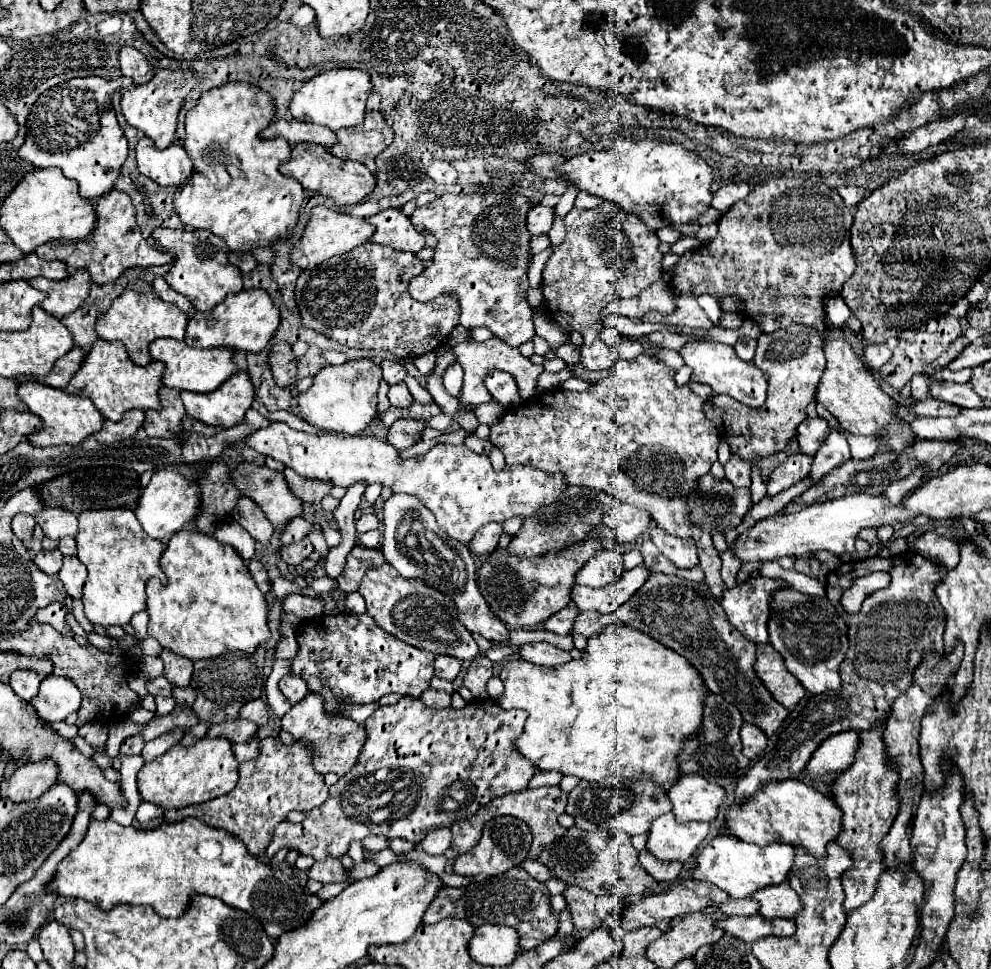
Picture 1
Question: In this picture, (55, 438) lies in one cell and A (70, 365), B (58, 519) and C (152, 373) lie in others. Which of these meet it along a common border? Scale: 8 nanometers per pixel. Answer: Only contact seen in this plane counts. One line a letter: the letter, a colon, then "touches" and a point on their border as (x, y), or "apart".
A: touches (49, 385)
B: apart
C: touches (89, 398)

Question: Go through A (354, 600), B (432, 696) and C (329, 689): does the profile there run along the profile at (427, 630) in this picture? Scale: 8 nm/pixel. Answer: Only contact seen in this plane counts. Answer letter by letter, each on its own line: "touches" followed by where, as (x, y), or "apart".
A: touches (363, 600)
B: apart
C: touches (397, 637)

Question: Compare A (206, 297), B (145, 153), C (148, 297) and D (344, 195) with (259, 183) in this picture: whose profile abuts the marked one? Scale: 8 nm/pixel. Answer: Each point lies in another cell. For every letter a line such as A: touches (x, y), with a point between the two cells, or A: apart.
A: touches (212, 233)
B: touches (192, 166)
C: apart
D: touches (290, 176)

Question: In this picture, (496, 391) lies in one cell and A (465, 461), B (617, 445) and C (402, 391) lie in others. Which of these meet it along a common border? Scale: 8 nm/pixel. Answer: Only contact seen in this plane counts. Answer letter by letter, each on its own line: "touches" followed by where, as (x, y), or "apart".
A: apart
B: touches (514, 406)
C: apart

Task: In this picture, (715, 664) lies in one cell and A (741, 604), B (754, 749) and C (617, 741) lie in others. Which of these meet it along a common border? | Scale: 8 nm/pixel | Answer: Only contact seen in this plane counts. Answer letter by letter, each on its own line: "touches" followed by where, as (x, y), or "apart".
A: touches (735, 627)
B: touches (758, 727)
C: touches (672, 651)

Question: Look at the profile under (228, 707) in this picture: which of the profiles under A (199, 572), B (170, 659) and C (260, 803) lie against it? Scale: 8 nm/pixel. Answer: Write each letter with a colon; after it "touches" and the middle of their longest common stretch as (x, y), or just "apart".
A: touches (228, 652)
B: touches (192, 673)
C: apart

